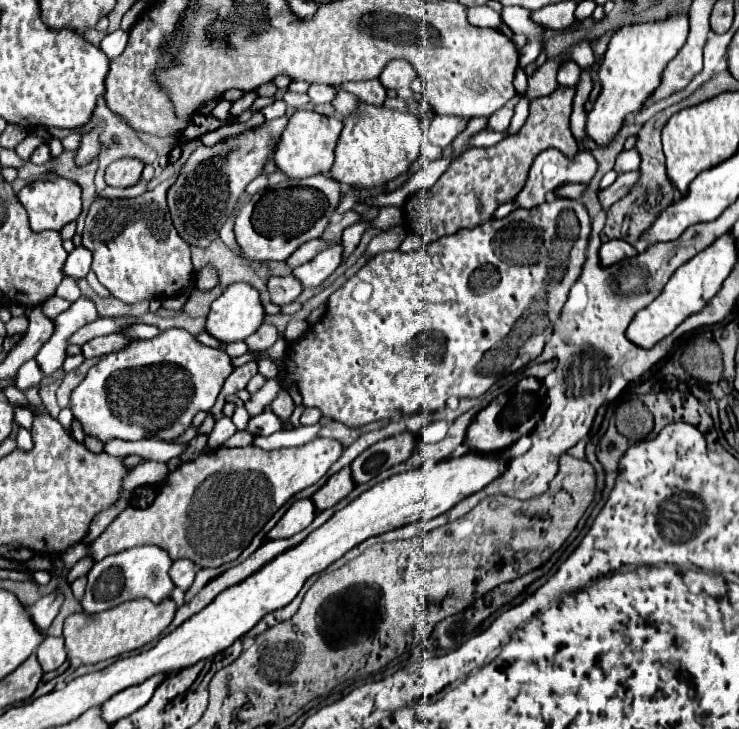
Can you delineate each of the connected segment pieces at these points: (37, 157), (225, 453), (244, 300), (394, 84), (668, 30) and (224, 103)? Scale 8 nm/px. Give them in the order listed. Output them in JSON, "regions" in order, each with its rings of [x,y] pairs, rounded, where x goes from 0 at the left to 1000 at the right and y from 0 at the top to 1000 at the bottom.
{"regions":[[[[57,198],[57,200],[51,200],[49,206],[46,206],[46,211],[43,211],[43,222],[46,225],[62,225],[65,219],[68,219],[70,214],[68,214],[68,200],[65,198]]],[[[425,601],[409,612],[398,615],[379,615],[379,617],[352,617],[346,612],[330,612],[330,615],[292,615],[284,617],[265,631],[244,636],[235,647],[227,650],[225,661],[219,664],[219,672],[208,691],[200,697],[181,697],[173,694],[165,700],[152,719],[124,743],[122,754],[116,746],[103,746],[95,754],[84,760],[84,768],[89,776],[100,776],[108,765],[114,765],[119,757],[127,768],[138,768],[149,760],[160,760],[179,749],[195,749],[195,746],[214,746],[230,757],[233,768],[254,765],[265,771],[271,779],[292,779],[306,771],[319,768],[327,754],[341,743],[341,738],[355,727],[355,722],[371,708],[376,697],[382,697],[401,675],[428,664],[447,639],[463,626],[465,612],[460,604],[452,601]]],[[[336,387],[311,390],[290,414],[279,439],[279,453],[303,472],[330,466],[357,442],[352,401]]],[[[530,82],[522,88],[522,93],[514,102],[517,118],[530,121],[530,123],[552,121],[560,107],[563,107],[563,96],[558,93],[552,82]]],[[[926,14],[907,16],[896,33],[861,33],[842,36],[831,44],[823,69],[815,80],[809,107],[815,112],[815,126],[796,154],[796,189],[806,192],[812,200],[828,195],[828,189],[842,176],[847,159],[866,151],[871,137],[890,121],[896,96],[920,71],[931,49],[931,19]]],[[[295,137],[292,148],[287,151],[287,159],[295,162],[298,167],[306,167],[306,165],[309,165],[309,154],[311,154],[311,148],[314,148],[314,140],[309,140],[309,137]]]]}

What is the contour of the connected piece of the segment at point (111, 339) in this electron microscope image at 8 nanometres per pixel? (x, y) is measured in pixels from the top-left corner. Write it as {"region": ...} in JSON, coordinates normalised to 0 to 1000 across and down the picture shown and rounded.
{"region":[[[146,458],[146,461],[135,461],[135,464],[124,464],[122,469],[116,469],[111,475],[111,488],[114,491],[130,491],[130,488],[143,488],[149,483],[157,483],[162,477],[168,477],[176,466],[162,461],[162,458]]]}

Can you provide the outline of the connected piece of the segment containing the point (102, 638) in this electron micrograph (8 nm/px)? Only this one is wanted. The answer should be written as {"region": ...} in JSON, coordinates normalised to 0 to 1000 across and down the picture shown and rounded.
{"region":[[[189,820],[189,823],[168,826],[157,834],[133,842],[119,842],[119,840],[97,842],[87,853],[92,903],[95,905],[108,903],[114,911],[133,911],[138,905],[192,889],[195,883],[206,881],[211,872],[219,870],[219,864],[233,853],[235,840],[238,840],[235,823],[222,823],[219,829],[208,829],[200,820]]]}

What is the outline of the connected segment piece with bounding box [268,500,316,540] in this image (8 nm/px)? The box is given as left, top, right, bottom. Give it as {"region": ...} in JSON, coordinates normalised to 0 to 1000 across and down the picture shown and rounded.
{"region":[[[401,686],[390,702],[379,711],[379,716],[363,730],[365,741],[379,741],[379,738],[392,738],[403,730],[409,730],[414,722],[422,719],[428,708],[428,697],[422,686]]]}

